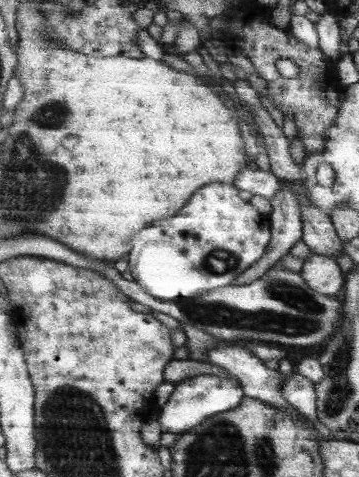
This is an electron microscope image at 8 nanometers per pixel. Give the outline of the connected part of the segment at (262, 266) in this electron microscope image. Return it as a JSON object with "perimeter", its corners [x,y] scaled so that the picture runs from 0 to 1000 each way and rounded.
{"perimeter":[[[783,382],[774,407],[763,409],[752,423],[758,432],[752,516],[721,549],[657,581],[652,597],[696,595],[724,583],[758,556],[774,553],[791,539],[808,535],[819,512],[841,503],[847,463],[825,394],[813,386]]]}

